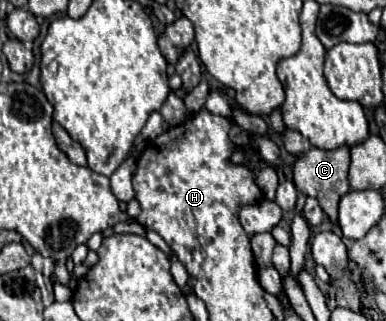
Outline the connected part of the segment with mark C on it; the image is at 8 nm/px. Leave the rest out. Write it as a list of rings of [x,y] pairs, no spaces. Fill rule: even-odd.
[[[311,148],[307,152],[307,156],[297,158],[295,162],[295,186],[299,192],[313,196],[319,200],[323,212],[329,216],[331,224],[337,226],[337,206],[339,200],[349,192],[349,182],[347,182],[347,174],[349,174],[349,164],[351,164],[351,156],[349,156],[349,148],[337,148],[337,150],[319,150],[319,148]]]

